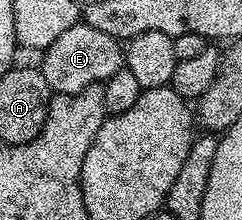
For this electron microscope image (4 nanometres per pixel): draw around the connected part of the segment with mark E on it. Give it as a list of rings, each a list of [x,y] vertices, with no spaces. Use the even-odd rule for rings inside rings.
[[[79,23],[68,27],[68,31],[52,42],[41,57],[40,68],[51,94],[79,93],[93,85],[102,85],[116,75],[116,71],[123,69],[124,45],[119,38],[104,35],[104,31],[96,31],[96,27]]]

